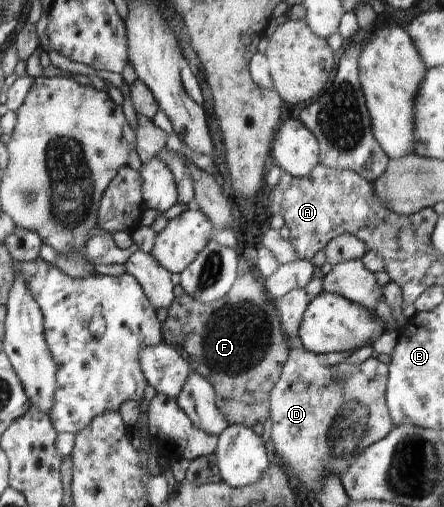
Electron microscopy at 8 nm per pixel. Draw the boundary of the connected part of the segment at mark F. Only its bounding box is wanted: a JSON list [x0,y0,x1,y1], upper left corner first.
[162,256,290,428]

